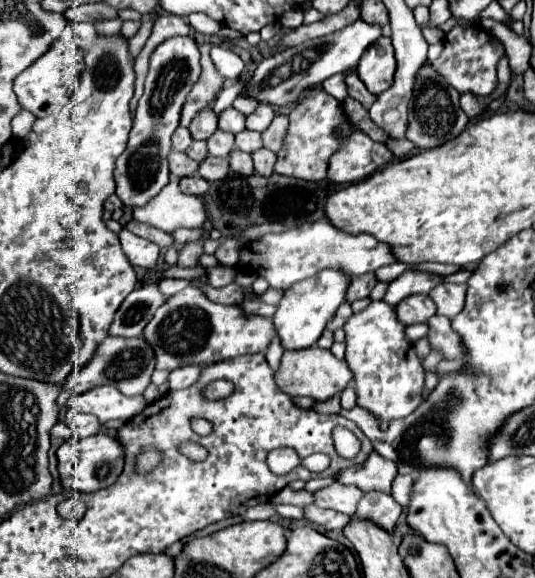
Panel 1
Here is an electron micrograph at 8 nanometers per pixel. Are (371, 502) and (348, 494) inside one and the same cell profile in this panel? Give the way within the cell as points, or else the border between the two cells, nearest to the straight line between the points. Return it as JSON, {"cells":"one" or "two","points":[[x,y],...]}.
{"cells":"two","points":[[353,516],[357,511],[359,500],[362,499],[362,497],[365,494]]}

